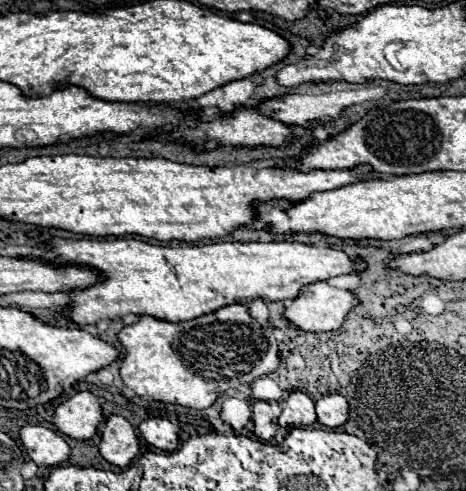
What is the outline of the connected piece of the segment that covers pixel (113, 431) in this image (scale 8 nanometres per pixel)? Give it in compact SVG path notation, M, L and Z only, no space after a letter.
M110 416L102 428L100 454L114 466L126 468L138 456L140 442L132 424L122 416Z

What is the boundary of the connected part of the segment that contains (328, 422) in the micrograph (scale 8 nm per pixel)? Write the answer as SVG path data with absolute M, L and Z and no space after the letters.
M328 394L316 402L318 422L328 428L338 428L348 420L348 402L340 394Z

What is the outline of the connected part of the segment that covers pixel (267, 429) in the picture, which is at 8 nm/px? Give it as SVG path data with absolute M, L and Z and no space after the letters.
M254 402L254 434L260 440L270 440L278 428L278 416L282 408L278 402Z

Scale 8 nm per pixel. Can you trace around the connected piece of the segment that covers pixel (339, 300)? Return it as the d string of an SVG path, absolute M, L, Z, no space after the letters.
M314 282L300 290L292 300L284 302L282 318L306 332L338 330L356 304L348 290L332 288L326 282Z

